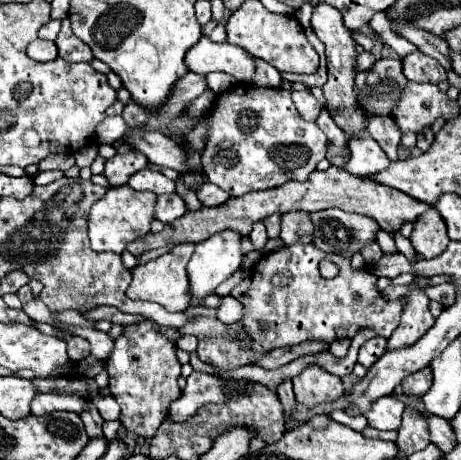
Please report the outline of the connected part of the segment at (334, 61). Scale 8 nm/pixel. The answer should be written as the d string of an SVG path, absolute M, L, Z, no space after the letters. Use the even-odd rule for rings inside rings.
M318 4L312 14L312 30L316 36L326 44L326 62L328 62L328 80L322 86L324 98L326 98L326 110L332 114L332 120L348 134L348 136L360 136L362 130L368 126L368 118L364 110L358 104L356 96L356 42L352 40L352 32L346 30L342 16L336 8L330 4Z

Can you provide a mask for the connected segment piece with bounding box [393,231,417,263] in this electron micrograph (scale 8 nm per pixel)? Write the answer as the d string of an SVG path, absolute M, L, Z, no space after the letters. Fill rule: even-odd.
M399 231L393 233L397 251L402 253L410 262L416 262L417 254L408 238L405 238Z

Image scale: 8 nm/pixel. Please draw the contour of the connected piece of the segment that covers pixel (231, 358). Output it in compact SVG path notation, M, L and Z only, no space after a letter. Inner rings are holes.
M292 244L292 246L282 246L276 252L268 252L262 254L262 258L254 264L252 268L252 282L250 288L246 290L246 294L240 296L240 302L244 306L244 316L238 320L238 324L242 326L242 330L234 336L226 334L220 338L198 338L198 358L206 364L212 364L216 370L224 372L224 370L232 370L238 366L246 366L246 364L254 364L256 358L262 358L264 354L268 354L268 350L276 350L276 348L284 348L284 346L294 346L300 344L304 340L324 340L324 342L334 342L334 340L344 340L344 338L354 338L354 334L362 328L372 328L378 336L390 338L390 334L394 332L394 328L400 322L400 314L404 308L404 298L400 300L386 300L378 290L376 290L376 276L368 270L354 270L350 266L348 258L342 258L338 254L324 254L320 248L316 248L314 244ZM322 258L332 260L340 272L336 278L326 280L320 276L318 272L318 262ZM242 338L250 338L254 344L252 346L242 346L240 340Z

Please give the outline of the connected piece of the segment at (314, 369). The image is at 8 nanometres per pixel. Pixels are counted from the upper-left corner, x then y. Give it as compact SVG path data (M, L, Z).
M308 366L302 374L294 376L292 382L294 382L296 400L306 408L314 408L316 404L334 402L346 394L342 380L334 374L324 372L318 366Z

